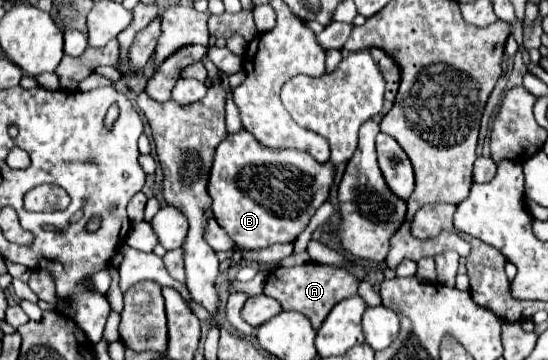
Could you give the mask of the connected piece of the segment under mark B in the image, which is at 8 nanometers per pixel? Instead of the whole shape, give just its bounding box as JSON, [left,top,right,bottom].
[208,129,334,249]

